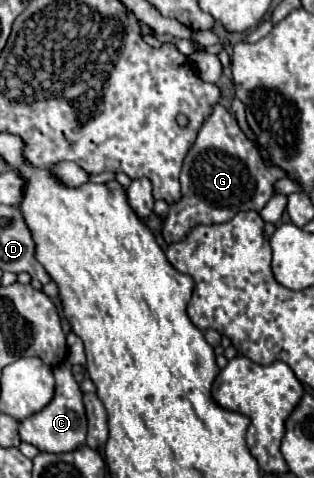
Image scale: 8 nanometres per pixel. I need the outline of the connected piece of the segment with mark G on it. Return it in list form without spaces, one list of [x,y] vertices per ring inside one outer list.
[[[218,104],[184,158],[180,174],[182,200],[170,206],[164,220],[162,236],[166,244],[184,240],[186,234],[198,224],[222,224],[232,220],[242,210],[260,212],[274,196],[274,182],[278,178],[284,178],[284,172],[276,170],[276,166],[264,164],[258,148],[240,130],[236,118]]]

